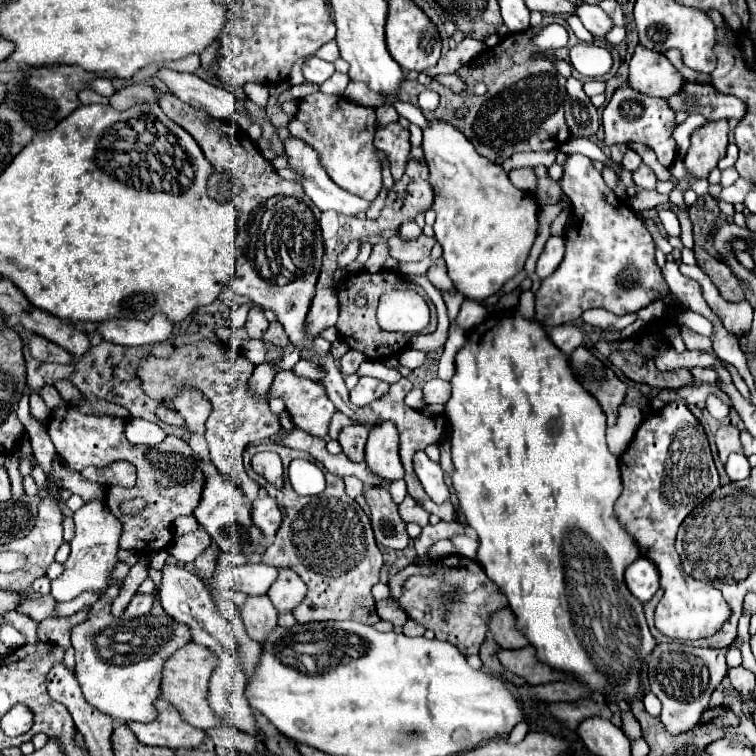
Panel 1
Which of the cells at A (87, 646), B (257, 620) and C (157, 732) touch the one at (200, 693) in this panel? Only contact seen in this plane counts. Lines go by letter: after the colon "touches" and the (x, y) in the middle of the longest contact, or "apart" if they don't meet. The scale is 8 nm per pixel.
A: touches (165, 663)
B: apart
C: touches (181, 715)

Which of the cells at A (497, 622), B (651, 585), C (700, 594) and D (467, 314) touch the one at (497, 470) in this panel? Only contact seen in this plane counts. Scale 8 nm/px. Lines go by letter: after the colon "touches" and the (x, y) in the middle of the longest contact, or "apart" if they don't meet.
A: touches (516, 625)
B: touches (626, 584)
C: touches (616, 514)
D: touches (479, 323)

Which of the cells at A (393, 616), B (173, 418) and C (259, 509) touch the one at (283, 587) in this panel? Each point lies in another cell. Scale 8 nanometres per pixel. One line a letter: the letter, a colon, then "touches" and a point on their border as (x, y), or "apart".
A: apart
B: apart
C: apart

